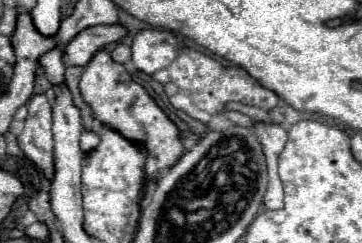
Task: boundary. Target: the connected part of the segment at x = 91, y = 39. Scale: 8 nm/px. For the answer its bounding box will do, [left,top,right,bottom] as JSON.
[64,24,128,66]

